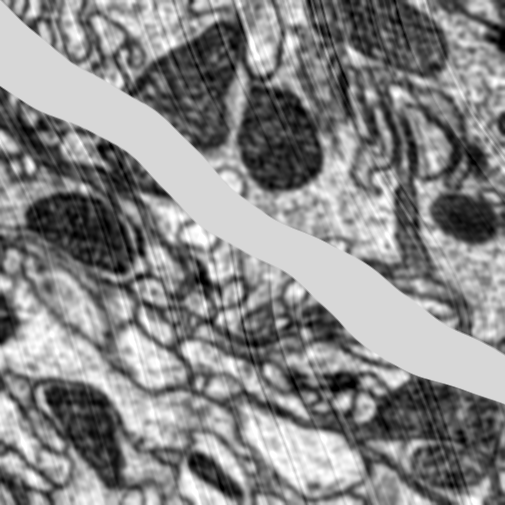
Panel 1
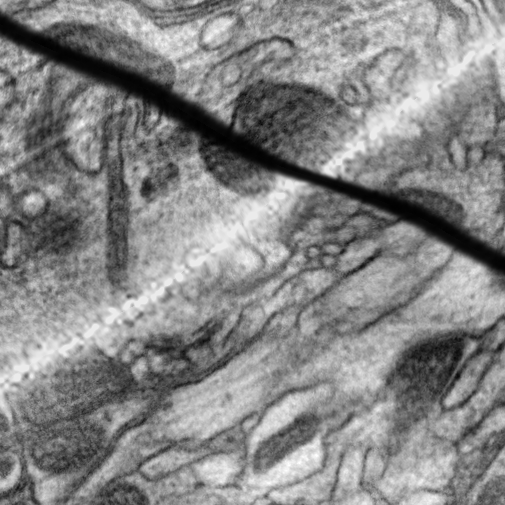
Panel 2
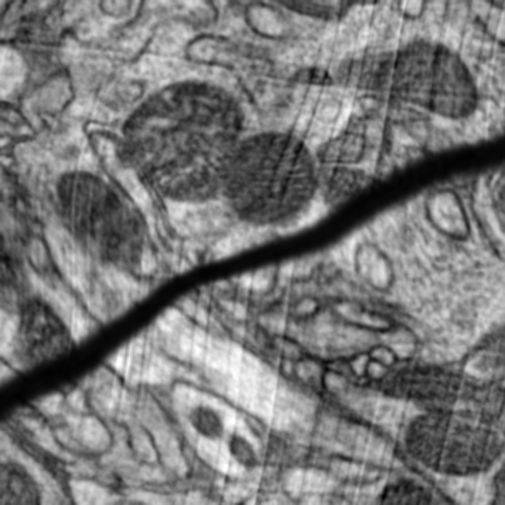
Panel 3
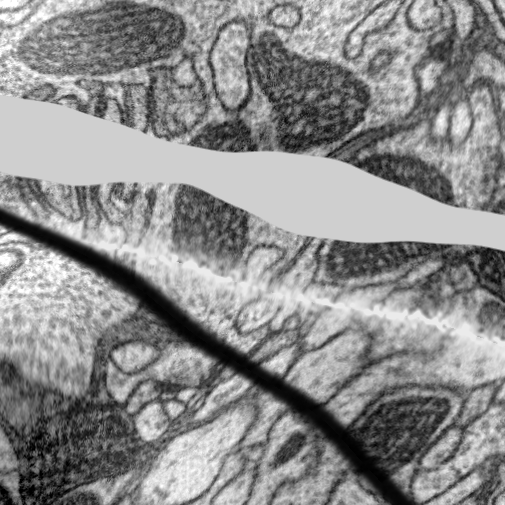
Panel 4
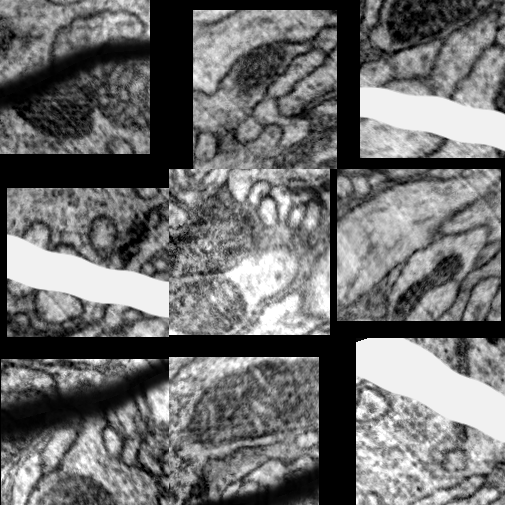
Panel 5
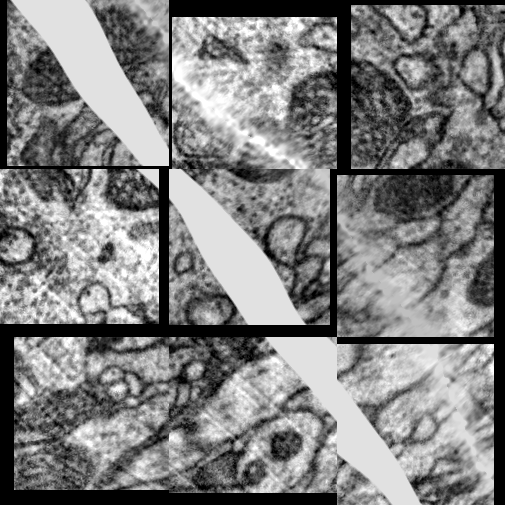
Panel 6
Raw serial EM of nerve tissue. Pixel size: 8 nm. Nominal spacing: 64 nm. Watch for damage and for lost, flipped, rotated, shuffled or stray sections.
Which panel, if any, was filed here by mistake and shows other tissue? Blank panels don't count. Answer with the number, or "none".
none

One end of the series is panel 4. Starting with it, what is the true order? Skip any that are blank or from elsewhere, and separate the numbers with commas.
4, 1, 2, 5, 3, 6

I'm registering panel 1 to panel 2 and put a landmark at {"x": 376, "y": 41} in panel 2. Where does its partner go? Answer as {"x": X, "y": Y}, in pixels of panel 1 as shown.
{"x": 109, "y": 6}

